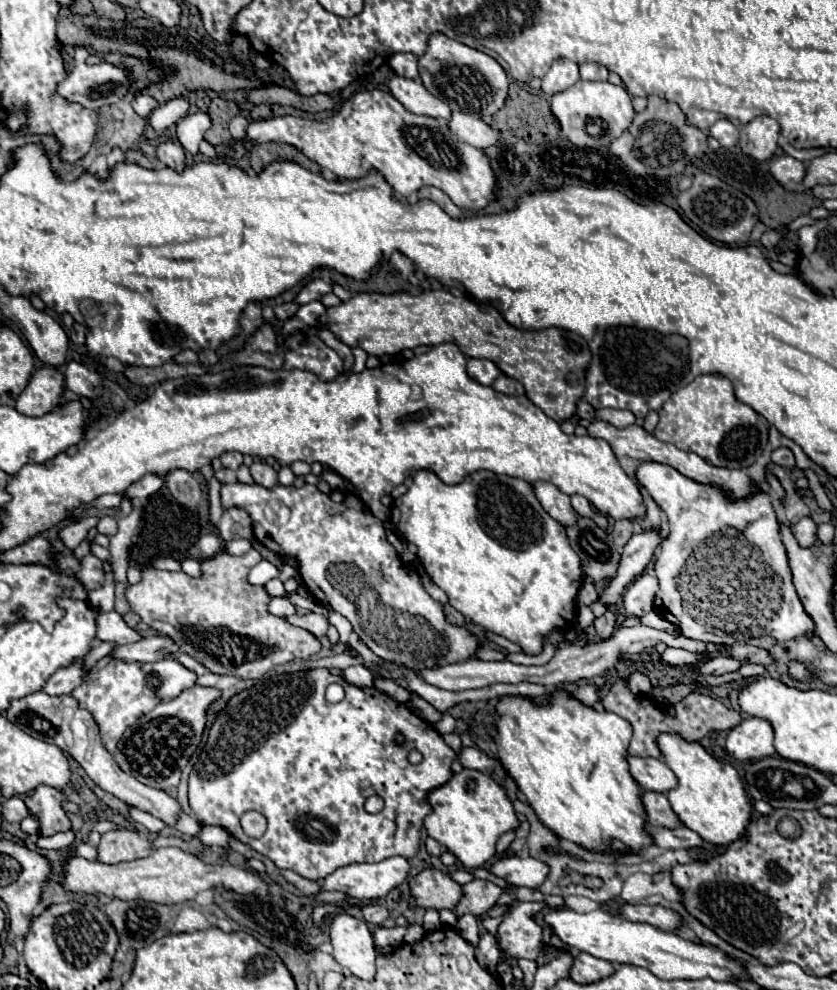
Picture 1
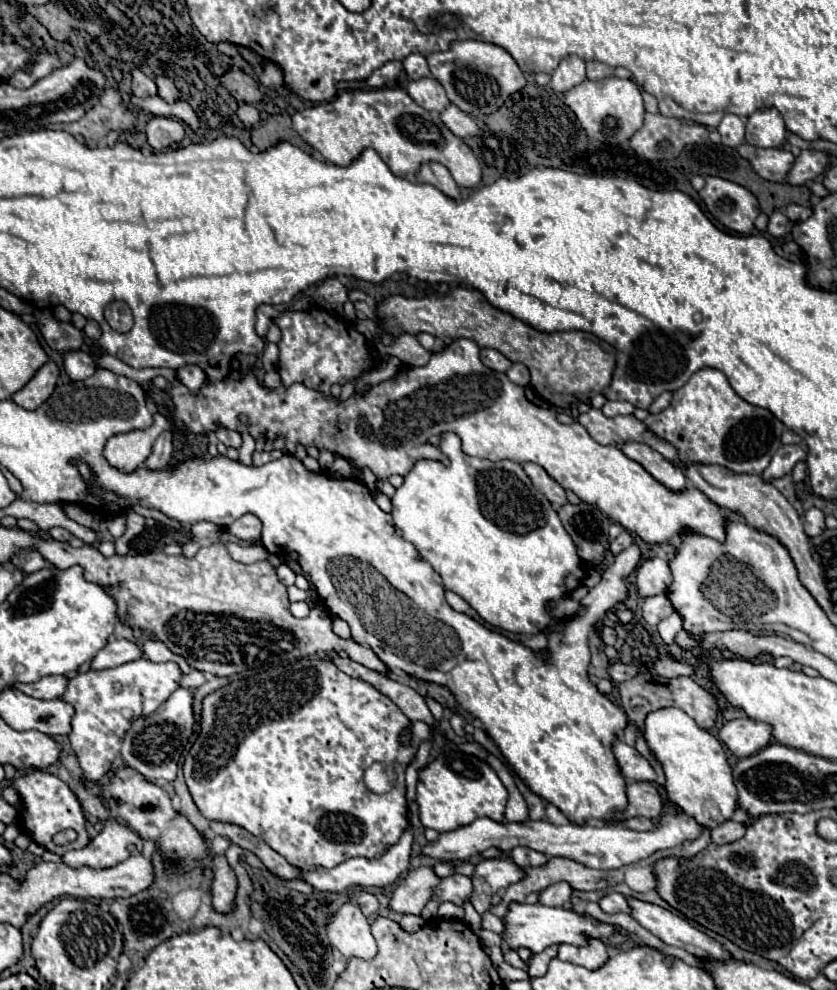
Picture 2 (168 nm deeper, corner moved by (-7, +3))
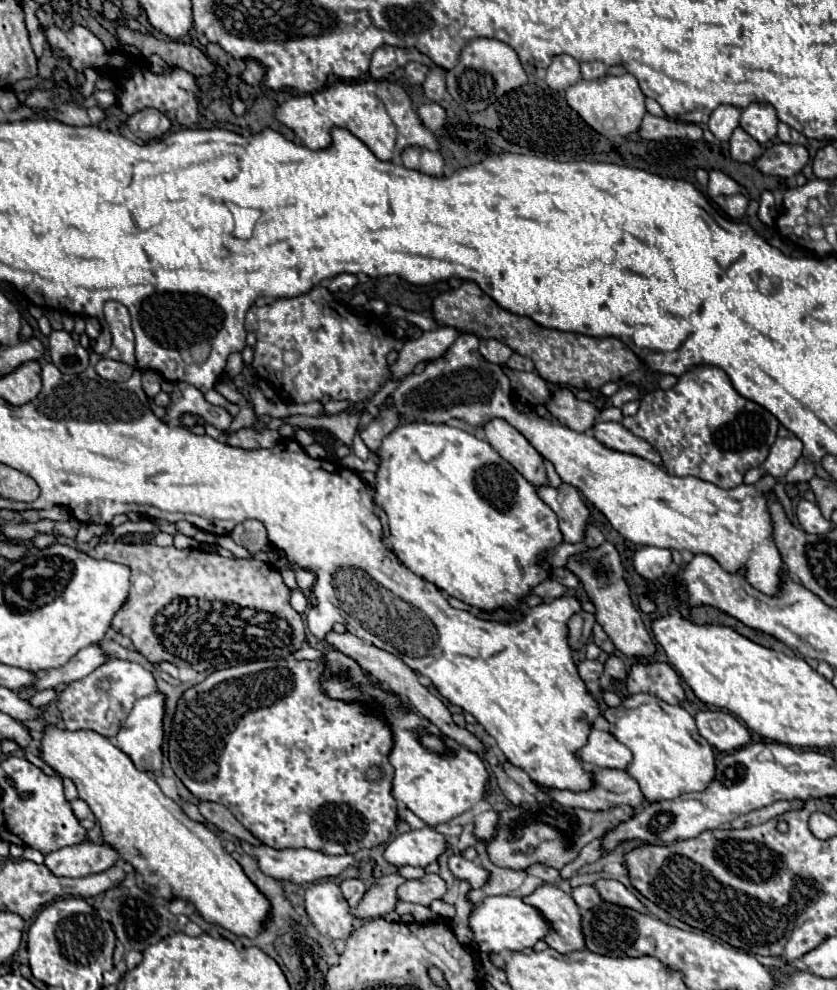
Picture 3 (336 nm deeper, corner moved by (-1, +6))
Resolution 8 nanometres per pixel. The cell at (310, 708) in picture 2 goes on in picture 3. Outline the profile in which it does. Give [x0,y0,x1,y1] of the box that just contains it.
[168,659,398,855]

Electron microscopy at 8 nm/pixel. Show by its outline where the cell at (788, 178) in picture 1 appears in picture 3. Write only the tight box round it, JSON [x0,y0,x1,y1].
[730,127,762,163]

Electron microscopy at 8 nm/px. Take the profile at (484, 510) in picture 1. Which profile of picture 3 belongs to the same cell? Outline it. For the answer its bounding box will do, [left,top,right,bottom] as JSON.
[374,423,562,611]

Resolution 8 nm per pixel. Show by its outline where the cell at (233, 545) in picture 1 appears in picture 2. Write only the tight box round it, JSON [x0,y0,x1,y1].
[228,544,268,564]

